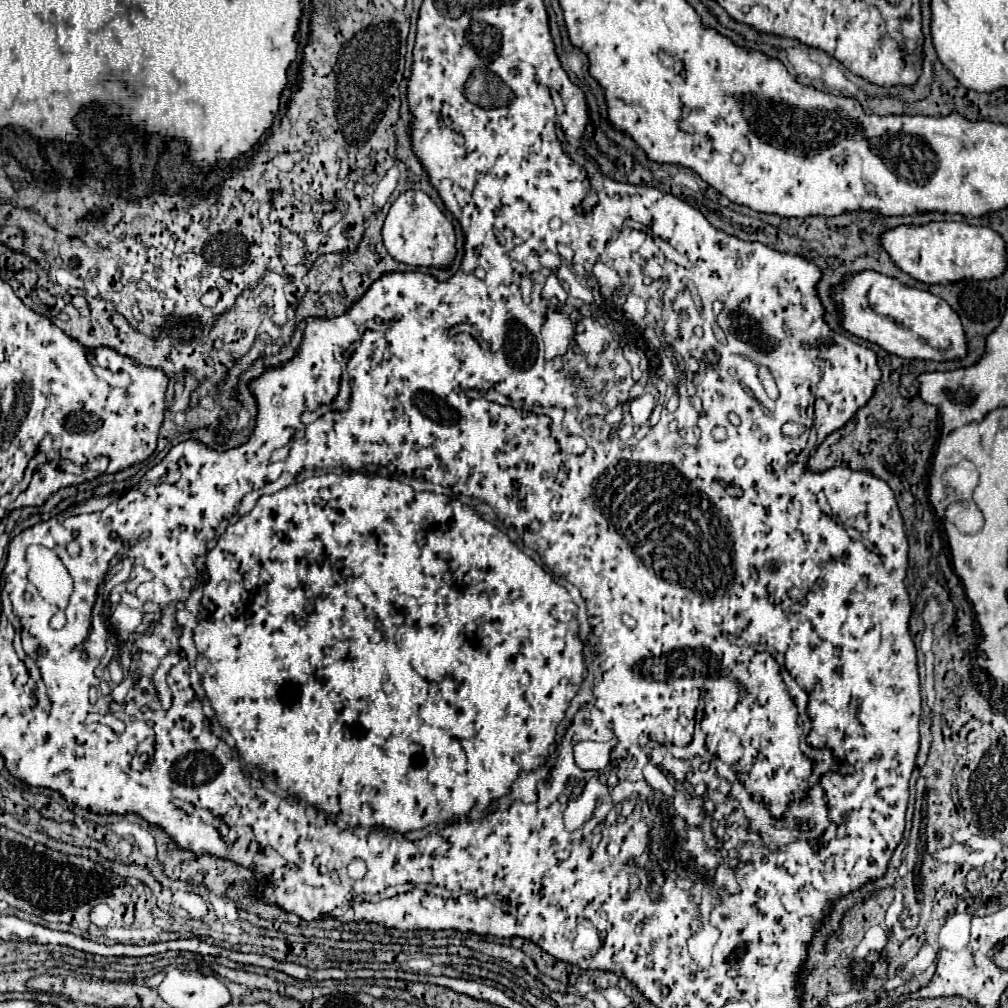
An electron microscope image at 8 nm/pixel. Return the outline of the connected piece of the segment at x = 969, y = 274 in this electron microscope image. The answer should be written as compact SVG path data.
M928 222L924 226L902 224L880 236L892 262L924 284L950 284L956 280L990 280L1006 268L1006 244L998 232L966 222Z

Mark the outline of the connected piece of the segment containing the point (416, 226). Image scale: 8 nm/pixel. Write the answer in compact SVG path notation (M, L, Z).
M408 190L394 200L382 226L382 238L384 238L384 246L390 252L390 256L410 266L448 268L456 254L454 226L444 216L444 212L432 202L428 194L416 192L416 190Z

